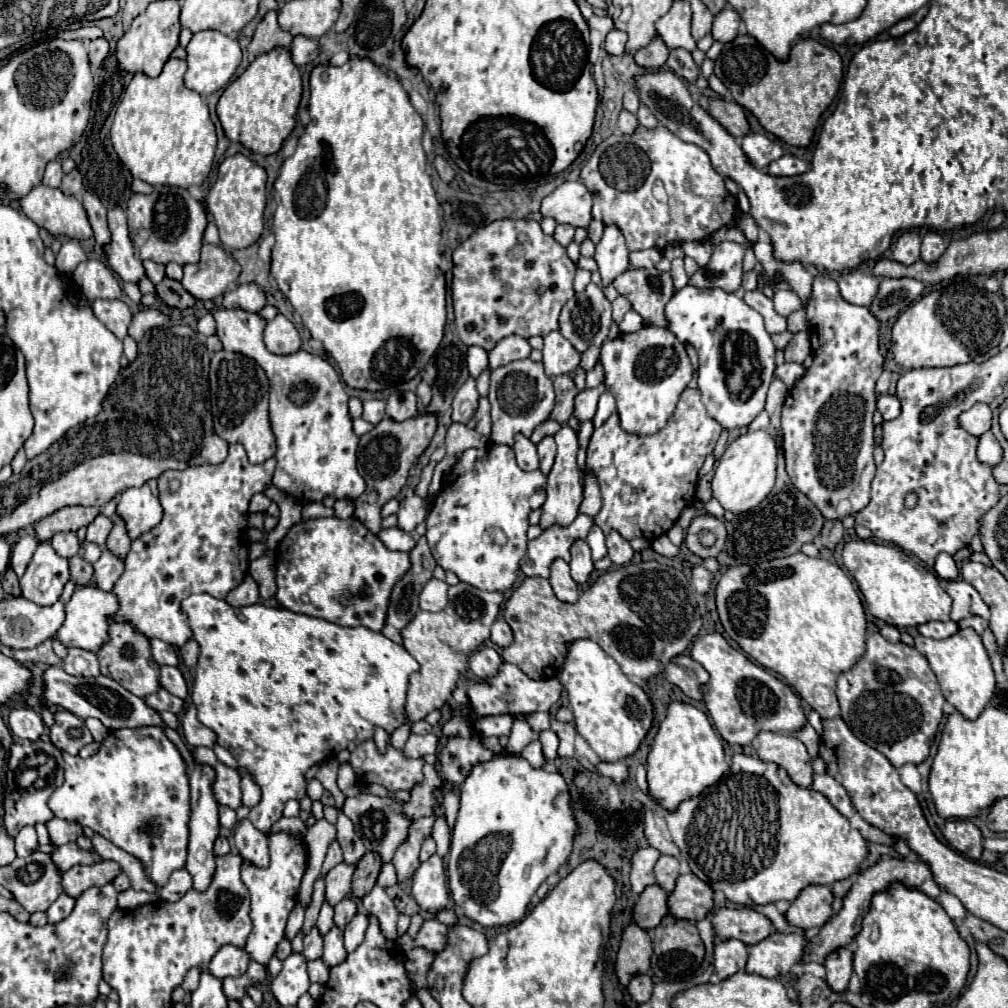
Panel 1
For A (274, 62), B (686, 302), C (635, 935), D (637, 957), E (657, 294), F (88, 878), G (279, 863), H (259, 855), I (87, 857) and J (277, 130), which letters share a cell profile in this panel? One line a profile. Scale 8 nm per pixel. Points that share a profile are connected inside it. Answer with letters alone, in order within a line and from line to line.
A J
B
C D
E
F
G
H
I

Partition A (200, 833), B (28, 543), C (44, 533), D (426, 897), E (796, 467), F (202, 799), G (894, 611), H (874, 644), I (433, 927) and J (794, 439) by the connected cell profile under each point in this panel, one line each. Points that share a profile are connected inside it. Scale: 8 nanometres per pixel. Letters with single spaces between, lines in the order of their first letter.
A F
B
C
D
E J
G
H
I

